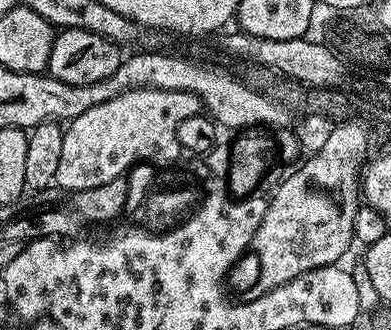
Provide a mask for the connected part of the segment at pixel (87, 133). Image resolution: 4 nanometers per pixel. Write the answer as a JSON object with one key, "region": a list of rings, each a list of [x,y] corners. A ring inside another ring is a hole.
{"region":[[[144,88],[143,90],[129,90],[120,96],[112,96],[112,100],[104,100],[104,104],[96,104],[96,108],[88,108],[88,112],[76,116],[68,123],[64,129],[64,149],[60,151],[60,164],[56,167],[57,189],[77,192],[88,188],[100,188],[100,184],[108,184],[108,180],[116,180],[127,173],[129,166],[134,166],[137,162],[154,162],[150,164],[174,164],[178,154],[183,153],[181,144],[176,140],[176,128],[180,128],[183,120],[188,120],[188,116],[199,113],[200,103],[196,95],[188,92],[168,92],[167,90],[157,90],[156,88]]]}

